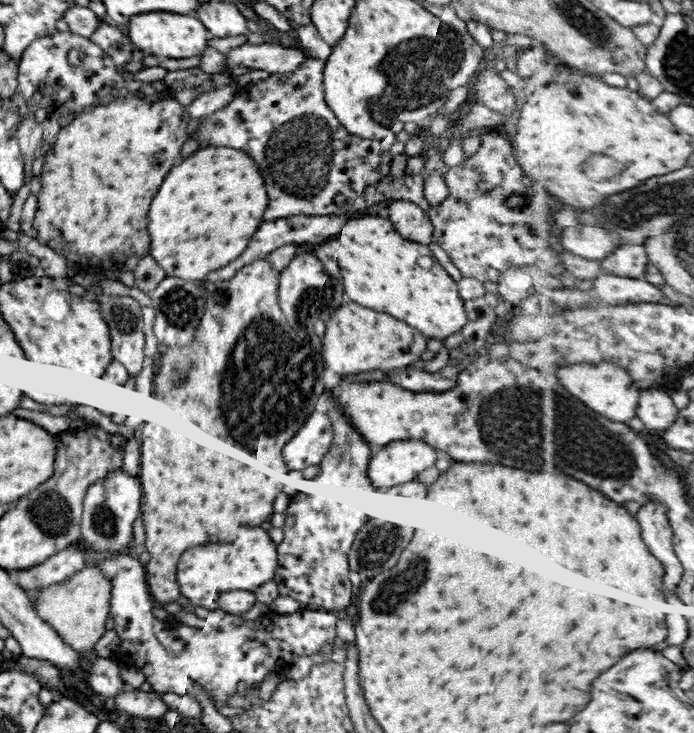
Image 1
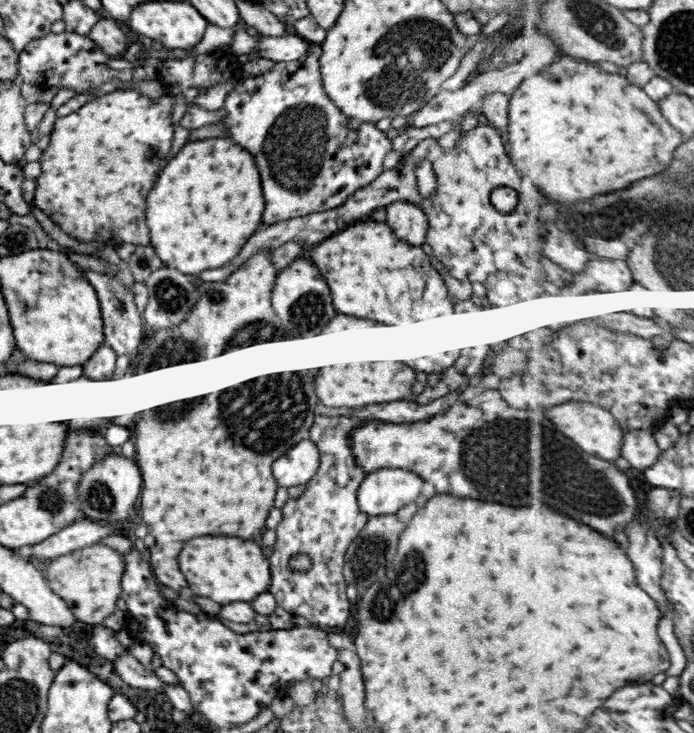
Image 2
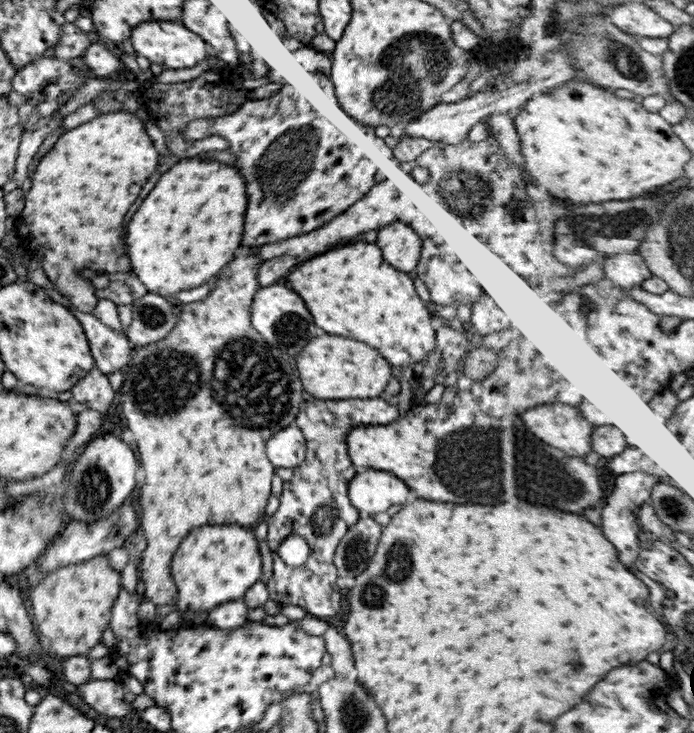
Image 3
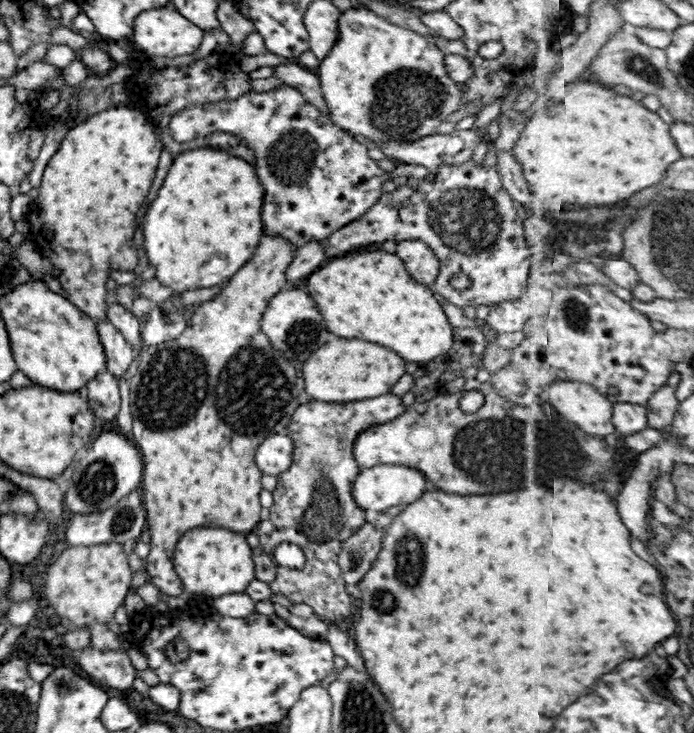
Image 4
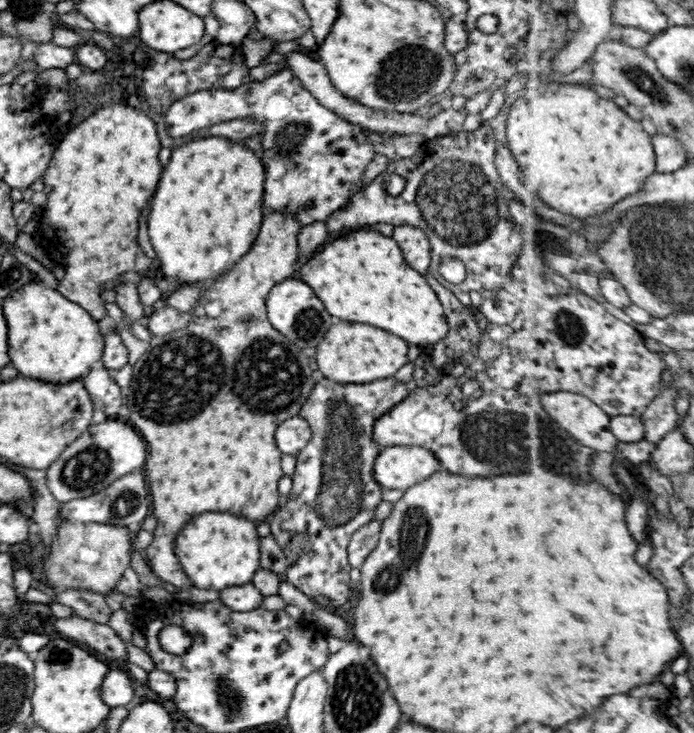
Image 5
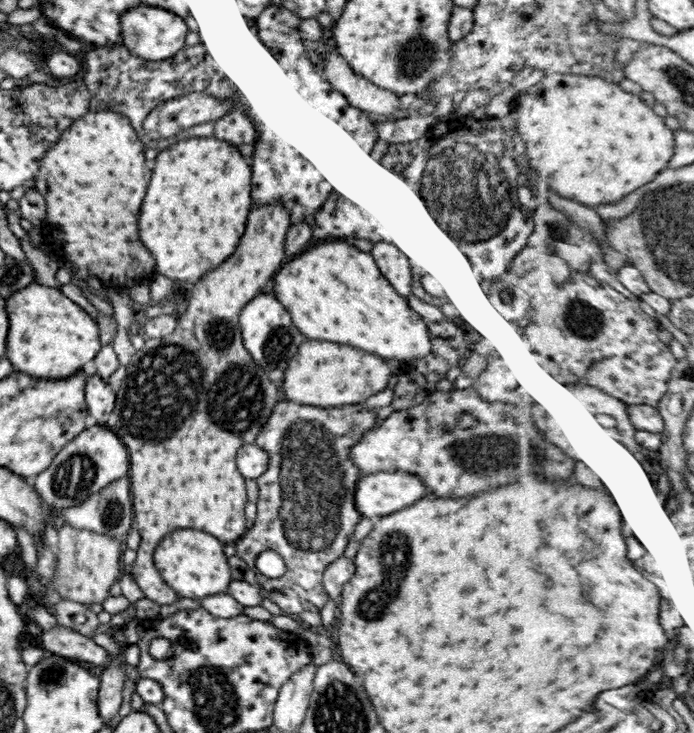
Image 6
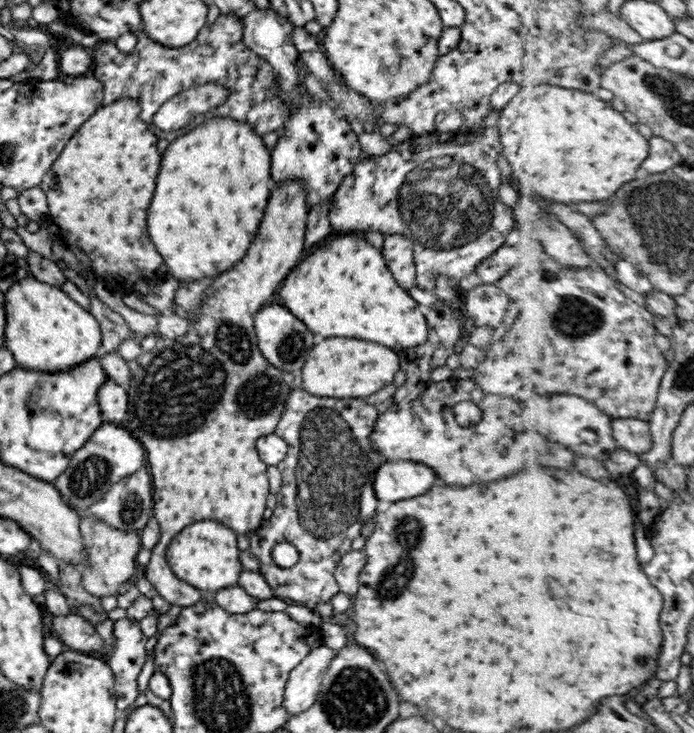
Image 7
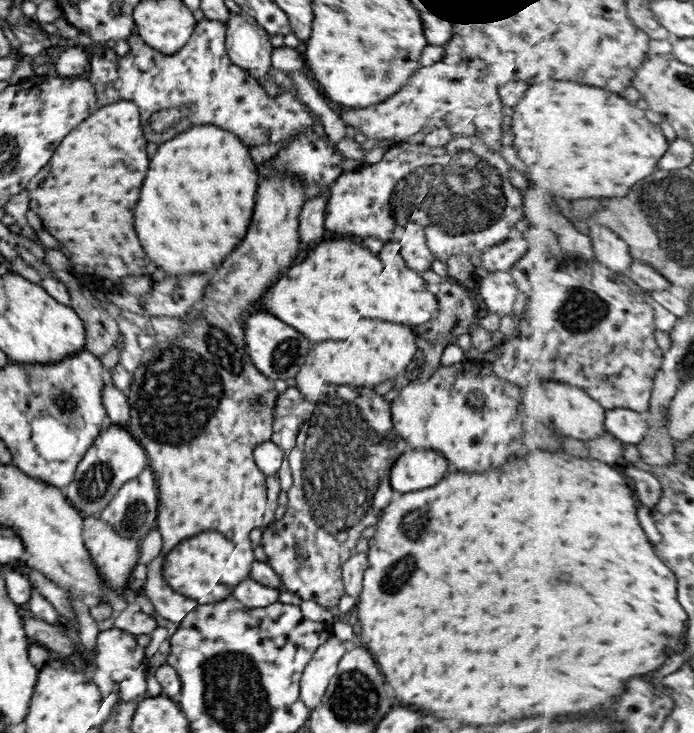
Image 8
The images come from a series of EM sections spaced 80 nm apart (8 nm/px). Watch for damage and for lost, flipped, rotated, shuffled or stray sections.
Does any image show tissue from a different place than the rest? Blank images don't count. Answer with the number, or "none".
none

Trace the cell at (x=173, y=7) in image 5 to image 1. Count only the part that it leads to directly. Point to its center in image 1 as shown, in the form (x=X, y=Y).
(x=163, y=34)

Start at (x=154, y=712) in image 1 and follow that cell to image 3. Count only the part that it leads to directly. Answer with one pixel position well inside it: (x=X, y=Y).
(x=105, y=696)

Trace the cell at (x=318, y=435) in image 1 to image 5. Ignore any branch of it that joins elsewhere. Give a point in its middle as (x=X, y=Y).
(x=291, y=435)

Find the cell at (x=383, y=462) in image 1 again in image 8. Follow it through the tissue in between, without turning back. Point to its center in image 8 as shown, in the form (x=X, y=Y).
(x=412, y=472)

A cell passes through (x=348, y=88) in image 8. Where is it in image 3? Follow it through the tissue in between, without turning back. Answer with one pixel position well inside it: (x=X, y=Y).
(x=392, y=60)

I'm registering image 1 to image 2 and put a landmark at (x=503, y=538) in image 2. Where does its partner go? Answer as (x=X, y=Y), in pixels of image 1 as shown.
(x=517, y=501)

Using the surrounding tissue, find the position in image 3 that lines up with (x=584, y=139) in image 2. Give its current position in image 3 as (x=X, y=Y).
(x=600, y=154)

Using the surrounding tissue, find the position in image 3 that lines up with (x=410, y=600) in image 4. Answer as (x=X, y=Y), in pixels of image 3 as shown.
(x=398, y=595)

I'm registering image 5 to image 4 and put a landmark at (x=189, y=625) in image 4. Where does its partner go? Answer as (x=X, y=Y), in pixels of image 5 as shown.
(x=189, y=614)

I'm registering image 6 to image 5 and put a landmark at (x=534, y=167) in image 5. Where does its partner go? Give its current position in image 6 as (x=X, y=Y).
(x=549, y=158)

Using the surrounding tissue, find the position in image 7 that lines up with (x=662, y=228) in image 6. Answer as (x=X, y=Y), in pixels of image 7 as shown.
(x=654, y=220)

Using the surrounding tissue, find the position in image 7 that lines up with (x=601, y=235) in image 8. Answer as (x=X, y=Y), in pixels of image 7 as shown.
(x=589, y=240)

